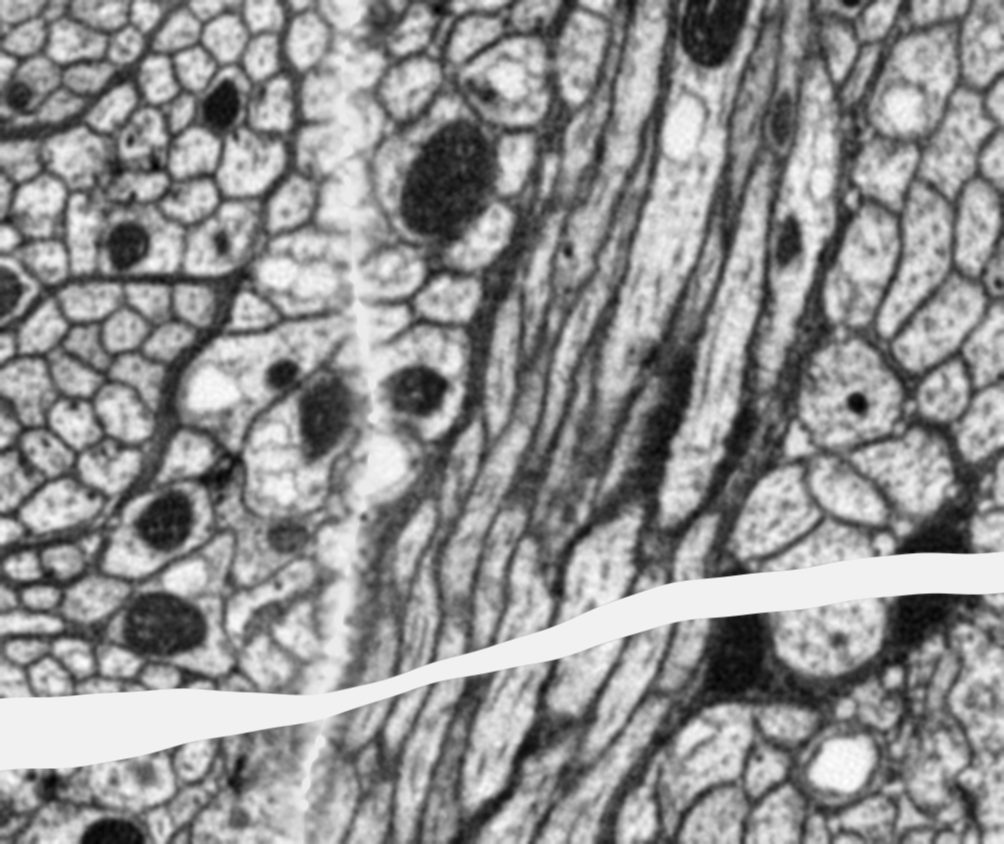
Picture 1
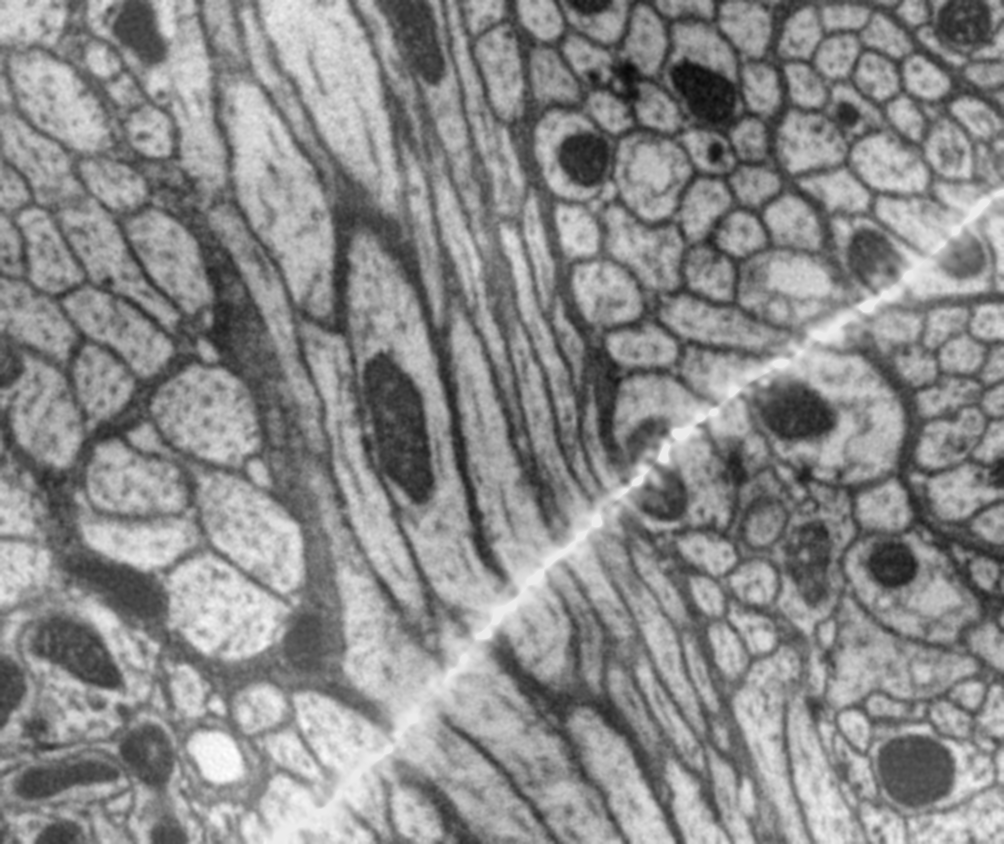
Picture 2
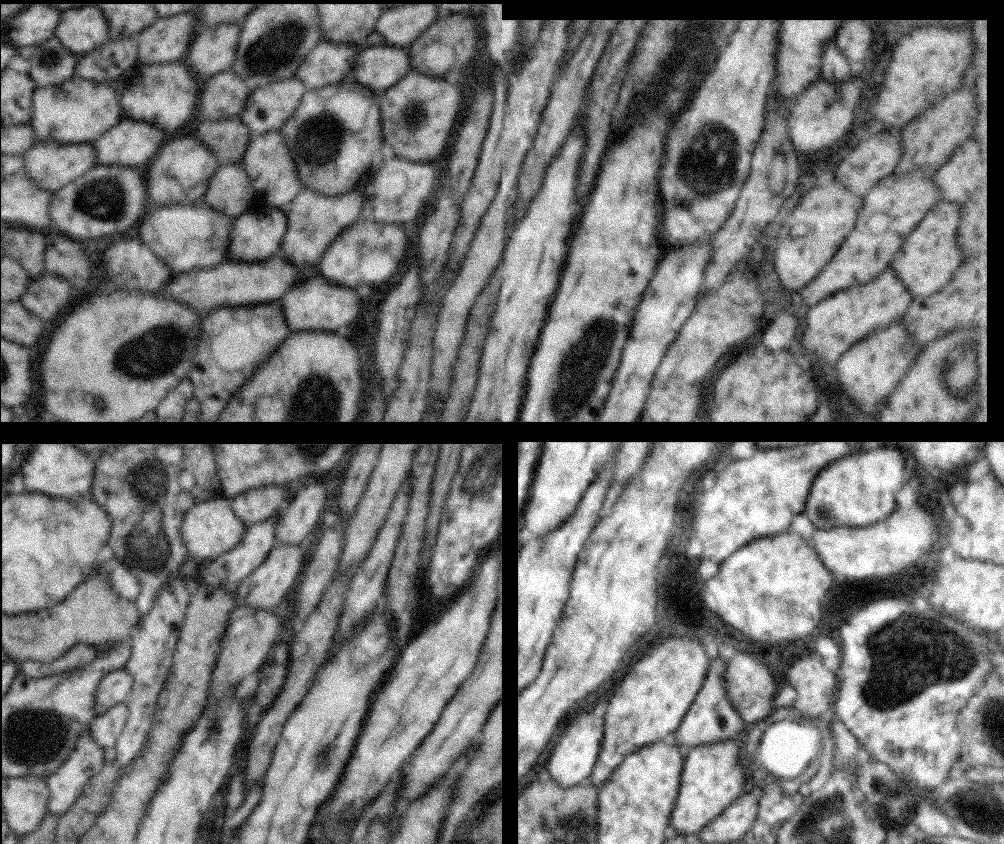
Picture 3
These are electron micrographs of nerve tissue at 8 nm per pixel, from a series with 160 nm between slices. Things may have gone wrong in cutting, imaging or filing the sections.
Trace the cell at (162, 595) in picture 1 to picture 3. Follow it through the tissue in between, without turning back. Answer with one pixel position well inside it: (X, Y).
(92, 614)

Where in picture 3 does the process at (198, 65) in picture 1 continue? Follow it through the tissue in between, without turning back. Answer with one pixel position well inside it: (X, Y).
(82, 30)

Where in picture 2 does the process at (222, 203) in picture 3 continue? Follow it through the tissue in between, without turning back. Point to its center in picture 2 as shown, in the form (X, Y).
(740, 233)

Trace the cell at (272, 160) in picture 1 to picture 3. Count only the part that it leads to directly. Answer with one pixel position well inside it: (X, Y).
(128, 143)

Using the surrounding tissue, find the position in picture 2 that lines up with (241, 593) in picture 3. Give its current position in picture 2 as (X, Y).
(740, 641)

